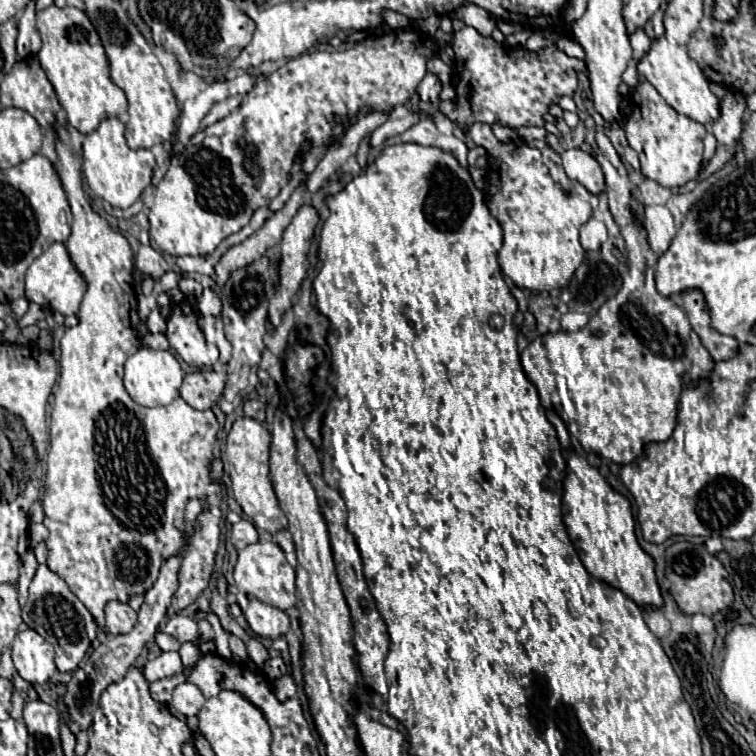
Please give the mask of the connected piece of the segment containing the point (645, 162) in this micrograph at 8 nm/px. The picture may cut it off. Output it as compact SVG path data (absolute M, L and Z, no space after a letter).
M647 81L633 89L631 101L633 113L629 113L625 133L629 145L639 153L641 173L667 189L683 187L687 181L695 179L703 161L703 137L707 133L705 127L685 115L679 115Z

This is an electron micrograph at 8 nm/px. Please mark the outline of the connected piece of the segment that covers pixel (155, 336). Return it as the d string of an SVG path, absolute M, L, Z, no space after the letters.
M147 333L143 337L143 343L147 347L151 347L151 349L161 349L161 351L169 351L171 349L169 341L167 341L167 337L163 333Z

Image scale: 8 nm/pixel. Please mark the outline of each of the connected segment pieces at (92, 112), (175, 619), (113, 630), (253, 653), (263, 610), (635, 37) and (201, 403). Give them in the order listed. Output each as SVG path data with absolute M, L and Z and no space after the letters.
M47 7L41 9L37 13L37 29L41 33L43 39L43 47L39 51L39 61L43 71L47 73L47 79L51 81L51 85L55 87L55 93L59 97L59 103L63 105L63 109L67 111L67 121L81 133L91 133L99 127L99 123L107 117L119 117L121 113L127 111L127 99L125 93L111 81L109 77L109 63L103 51L103 45L99 41L97 31L93 29L93 25L87 21L87 15L81 9L75 7Z
M175 613L167 619L163 633L175 637L177 641L193 641L197 643L197 623L191 621L191 617L183 615L183 613Z
M109 601L105 605L105 627L111 635L129 633L137 621L137 613L121 601Z
M249 641L247 643L247 651L249 651L249 657L258 667L262 667L265 661L269 658L267 649L259 643L259 641Z
M253 599L245 611L245 619L255 635L277 639L289 631L289 615L277 607Z
M637 29L631 37L631 47L633 47L633 59L641 61L641 57L645 57L651 51L651 39L645 35L643 29Z
M199 371L185 375L181 385L181 397L195 409L211 409L221 397L225 377L215 371Z

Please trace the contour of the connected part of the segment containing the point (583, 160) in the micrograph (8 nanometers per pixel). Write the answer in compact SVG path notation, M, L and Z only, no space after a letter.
M567 149L561 153L561 159L563 159L565 173L571 179L579 181L587 191L591 191L593 195L599 195L605 191L603 171L593 155L583 153L581 149Z

